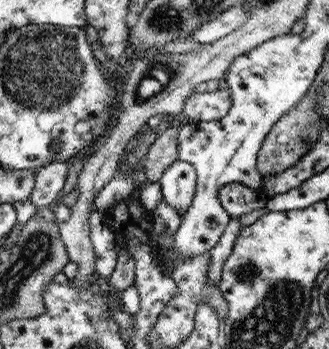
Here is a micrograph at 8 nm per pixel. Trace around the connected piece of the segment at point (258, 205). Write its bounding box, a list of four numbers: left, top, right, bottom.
[219,183,268,217]

